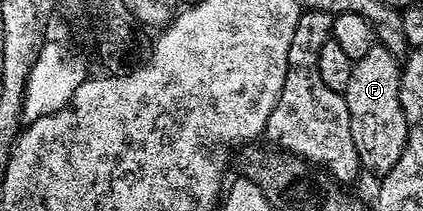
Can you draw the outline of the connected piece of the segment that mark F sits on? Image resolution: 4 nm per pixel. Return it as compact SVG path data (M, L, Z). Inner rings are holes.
M381 46L369 50L365 58L355 61L353 75L346 90L349 106L349 130L353 130L353 146L357 150L362 171L376 172L379 178L397 166L407 141L407 116L399 97L400 61Z

